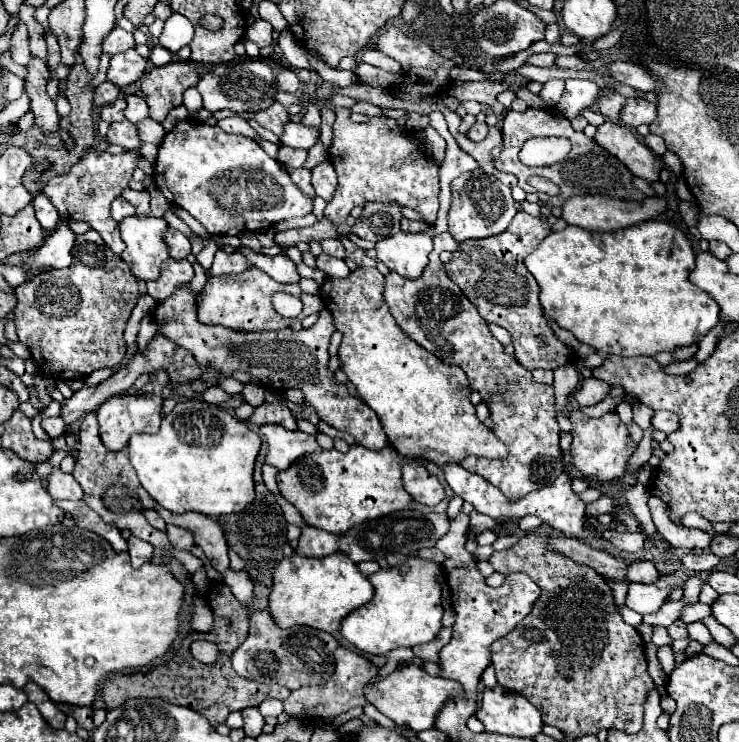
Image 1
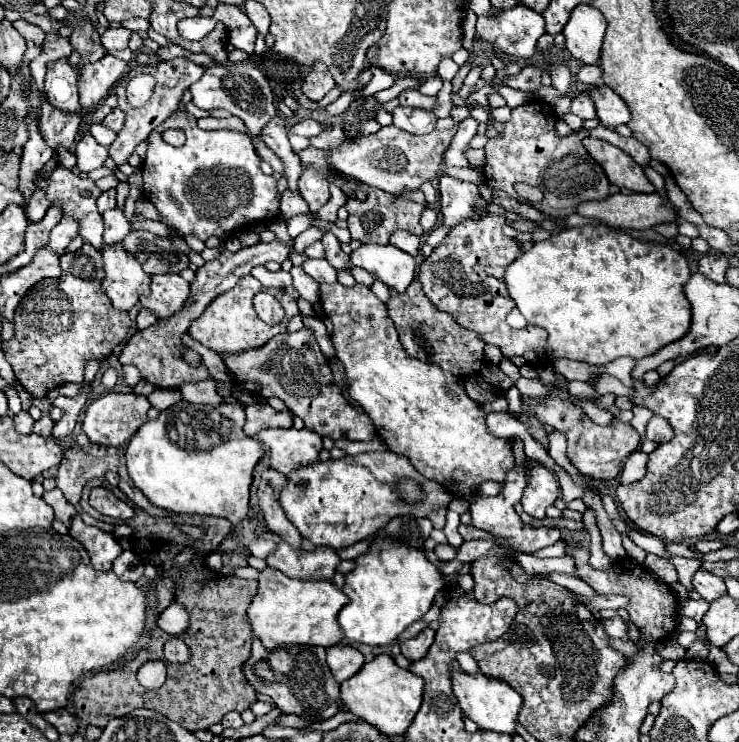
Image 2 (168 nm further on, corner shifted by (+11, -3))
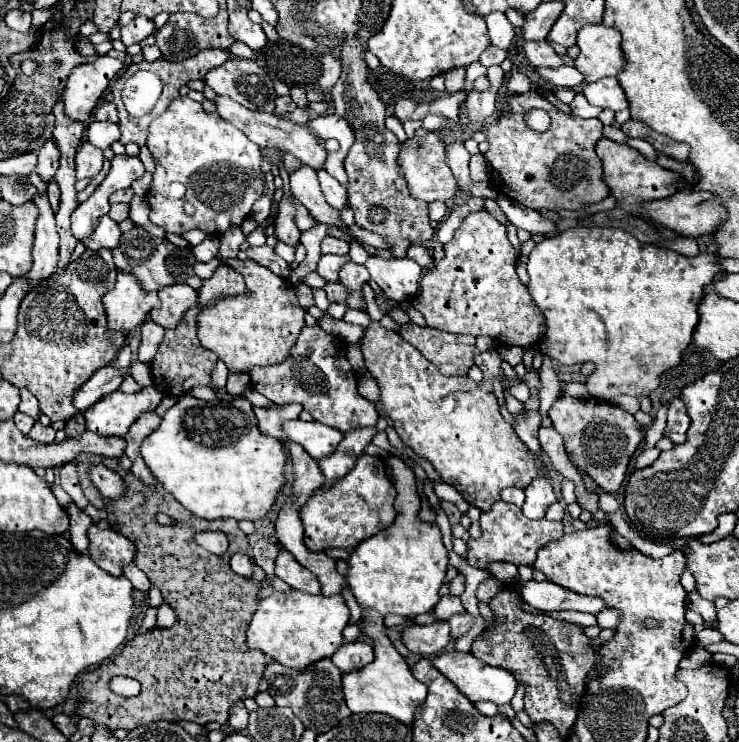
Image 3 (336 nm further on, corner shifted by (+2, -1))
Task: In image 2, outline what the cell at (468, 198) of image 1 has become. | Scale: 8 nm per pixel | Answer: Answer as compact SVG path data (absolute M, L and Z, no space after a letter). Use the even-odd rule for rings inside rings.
M441 175L439 193L445 227L455 227L467 217L479 219L481 215L487 213L489 203L479 197L479 189L475 183L465 183L461 179Z

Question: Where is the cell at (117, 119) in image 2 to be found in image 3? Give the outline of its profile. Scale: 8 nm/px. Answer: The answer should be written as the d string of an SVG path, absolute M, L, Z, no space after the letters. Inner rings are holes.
M94 121L92 125L88 125L86 137L92 145L106 149L110 147L114 141L120 139L120 125L118 123L102 123L102 121Z

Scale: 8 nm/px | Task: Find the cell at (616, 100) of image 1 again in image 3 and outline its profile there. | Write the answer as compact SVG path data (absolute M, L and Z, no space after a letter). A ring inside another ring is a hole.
M576 93L574 101L570 103L570 109L572 109L574 115L584 117L584 119L588 119L588 117L598 117L598 113L600 113L600 109L594 107L594 105L590 105L590 103L586 101L586 97L582 97L582 93Z

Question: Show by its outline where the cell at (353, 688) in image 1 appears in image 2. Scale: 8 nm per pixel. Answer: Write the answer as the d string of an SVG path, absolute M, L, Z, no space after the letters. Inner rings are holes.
M335 645L327 649L327 665L339 683L353 677L363 667L363 663L363 653L351 645Z

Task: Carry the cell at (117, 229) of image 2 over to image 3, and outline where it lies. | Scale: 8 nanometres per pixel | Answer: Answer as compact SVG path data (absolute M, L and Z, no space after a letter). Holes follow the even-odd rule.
M104 215L96 227L96 231L90 235L90 241L86 241L84 245L92 251L98 251L102 247L106 249L116 249L120 243L120 223L114 221L110 215Z

